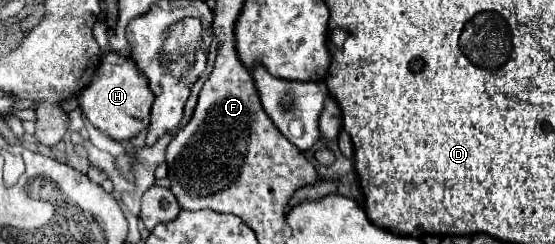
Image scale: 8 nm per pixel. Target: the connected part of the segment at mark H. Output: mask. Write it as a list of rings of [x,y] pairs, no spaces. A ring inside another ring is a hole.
[[[110,51],[102,57],[92,83],[80,93],[78,101],[80,101],[80,109],[96,129],[108,133],[116,141],[128,141],[136,133],[148,127],[154,93],[148,87],[146,75],[136,67],[130,55],[120,55],[116,51]]]

